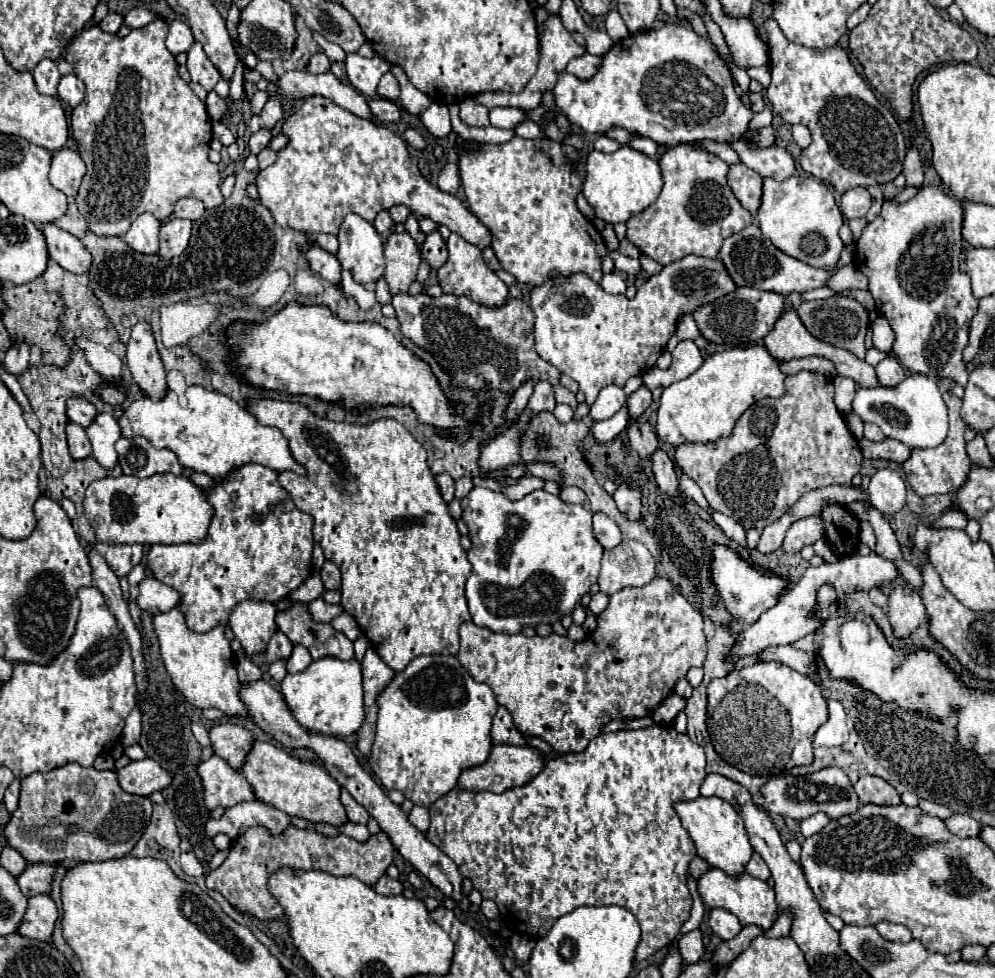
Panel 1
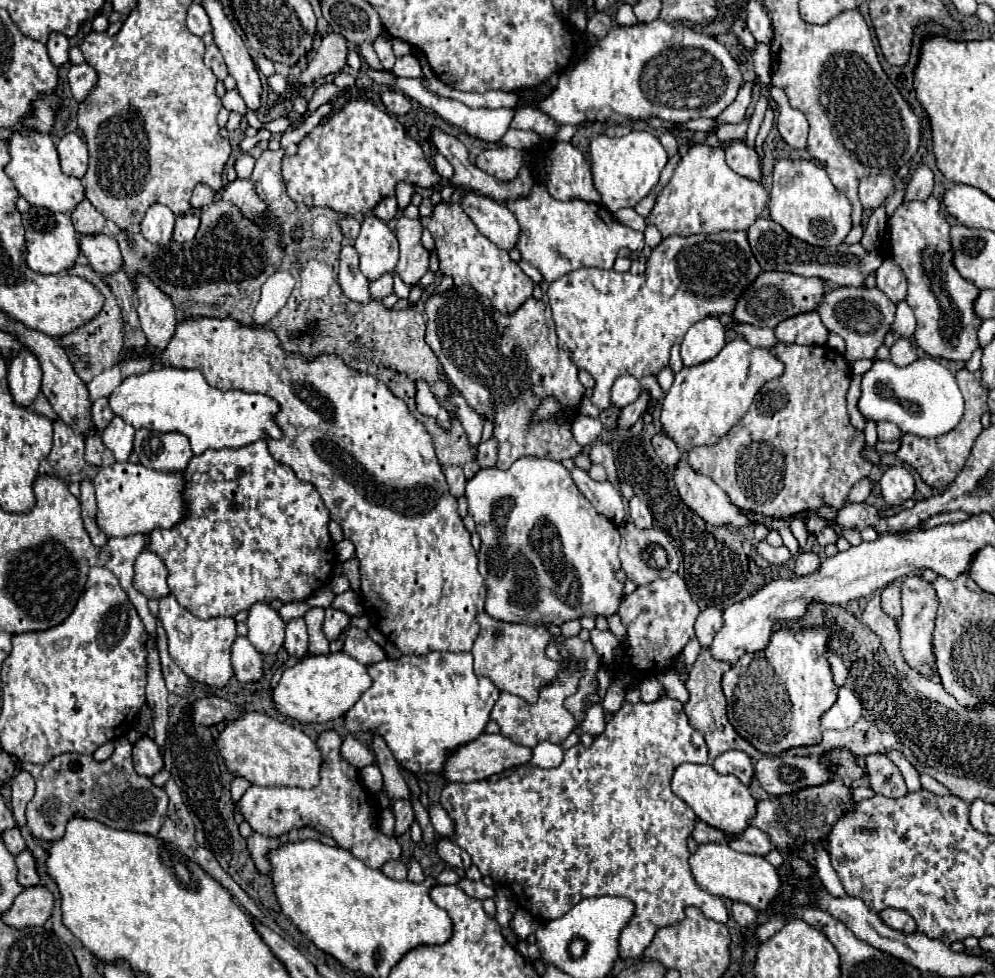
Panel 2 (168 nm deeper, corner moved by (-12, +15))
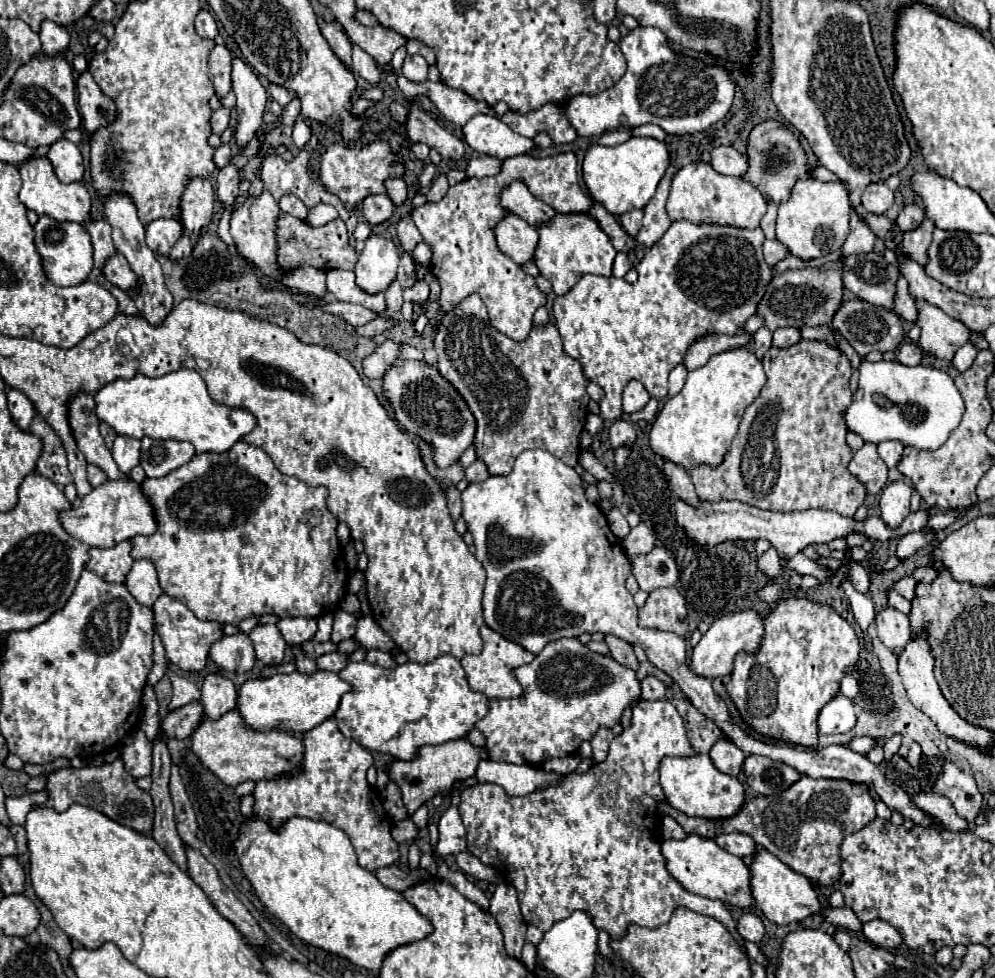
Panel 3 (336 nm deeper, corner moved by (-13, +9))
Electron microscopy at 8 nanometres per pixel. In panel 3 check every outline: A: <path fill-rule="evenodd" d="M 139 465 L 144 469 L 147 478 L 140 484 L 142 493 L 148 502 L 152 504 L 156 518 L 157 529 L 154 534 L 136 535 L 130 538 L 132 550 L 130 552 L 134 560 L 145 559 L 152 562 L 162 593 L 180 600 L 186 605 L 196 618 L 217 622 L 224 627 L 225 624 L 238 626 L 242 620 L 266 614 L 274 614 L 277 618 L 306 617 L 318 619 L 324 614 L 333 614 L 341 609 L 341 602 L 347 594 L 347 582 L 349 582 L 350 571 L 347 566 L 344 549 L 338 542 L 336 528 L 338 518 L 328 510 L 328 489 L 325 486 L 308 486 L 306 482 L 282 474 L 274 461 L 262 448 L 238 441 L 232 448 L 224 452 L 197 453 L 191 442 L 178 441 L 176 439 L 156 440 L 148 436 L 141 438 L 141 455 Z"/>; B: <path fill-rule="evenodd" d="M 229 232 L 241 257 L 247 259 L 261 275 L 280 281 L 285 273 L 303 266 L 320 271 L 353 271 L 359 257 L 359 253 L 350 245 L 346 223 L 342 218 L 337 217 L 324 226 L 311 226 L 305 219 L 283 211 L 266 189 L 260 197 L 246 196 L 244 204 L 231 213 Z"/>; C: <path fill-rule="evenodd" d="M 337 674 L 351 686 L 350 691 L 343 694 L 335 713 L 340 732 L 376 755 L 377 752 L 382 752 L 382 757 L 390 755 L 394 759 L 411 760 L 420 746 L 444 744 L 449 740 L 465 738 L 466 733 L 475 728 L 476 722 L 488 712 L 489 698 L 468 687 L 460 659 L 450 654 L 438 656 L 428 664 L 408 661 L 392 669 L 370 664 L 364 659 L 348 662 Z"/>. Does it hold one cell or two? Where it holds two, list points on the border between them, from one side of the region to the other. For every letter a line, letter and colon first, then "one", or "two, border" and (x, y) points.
A: two, border (197, 453), (186, 463), (160, 477), (147, 477)
B: two, border (282, 210), (275, 220), (275, 262), (284, 273)
C: one

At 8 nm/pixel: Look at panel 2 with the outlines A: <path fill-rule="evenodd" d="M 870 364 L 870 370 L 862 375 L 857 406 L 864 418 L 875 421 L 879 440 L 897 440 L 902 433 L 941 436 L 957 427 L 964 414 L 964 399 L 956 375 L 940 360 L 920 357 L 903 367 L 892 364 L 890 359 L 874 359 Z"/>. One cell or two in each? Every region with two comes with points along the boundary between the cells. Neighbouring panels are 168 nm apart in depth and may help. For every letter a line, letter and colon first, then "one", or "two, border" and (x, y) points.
A: two, border (876, 423), (882, 420), (892, 421), (902, 432)

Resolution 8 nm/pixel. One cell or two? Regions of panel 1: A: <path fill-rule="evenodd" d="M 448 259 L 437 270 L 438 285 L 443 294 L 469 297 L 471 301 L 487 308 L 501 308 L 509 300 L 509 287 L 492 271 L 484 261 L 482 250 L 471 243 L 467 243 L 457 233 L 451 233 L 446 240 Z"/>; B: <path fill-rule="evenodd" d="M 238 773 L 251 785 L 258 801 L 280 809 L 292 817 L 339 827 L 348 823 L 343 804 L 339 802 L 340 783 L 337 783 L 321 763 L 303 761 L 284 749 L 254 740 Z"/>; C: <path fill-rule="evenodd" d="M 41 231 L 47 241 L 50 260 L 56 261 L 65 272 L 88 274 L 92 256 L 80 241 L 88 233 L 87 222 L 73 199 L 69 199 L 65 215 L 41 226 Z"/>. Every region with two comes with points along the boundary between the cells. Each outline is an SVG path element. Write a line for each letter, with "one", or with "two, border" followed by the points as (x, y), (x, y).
A: one
B: one
C: two, border (53, 222), (66, 230), (79, 240)

